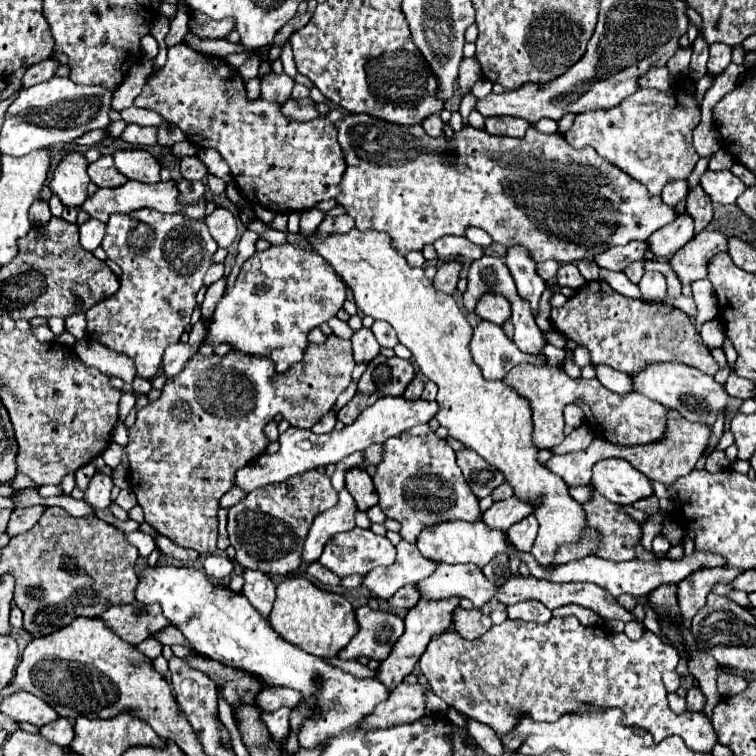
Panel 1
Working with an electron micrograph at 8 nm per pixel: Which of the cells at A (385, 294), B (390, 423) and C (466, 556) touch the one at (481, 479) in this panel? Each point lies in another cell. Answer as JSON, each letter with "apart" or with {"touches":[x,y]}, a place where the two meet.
{"A":{"touches":[487,461]},"B":"apart","C":"apart"}

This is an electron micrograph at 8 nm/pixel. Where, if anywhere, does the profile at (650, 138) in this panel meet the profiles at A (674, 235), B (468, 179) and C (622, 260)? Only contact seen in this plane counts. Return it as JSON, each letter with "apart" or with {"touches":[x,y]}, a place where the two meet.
{"A":"apart","B":{"touches":[611,164]},"C":"apart"}

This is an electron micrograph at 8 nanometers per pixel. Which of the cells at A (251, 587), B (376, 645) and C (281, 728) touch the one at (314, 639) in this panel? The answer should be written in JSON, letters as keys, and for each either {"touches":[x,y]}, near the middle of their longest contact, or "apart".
{"A":{"touches":[273,601]},"B":{"touches":[353,635]},"C":"apart"}

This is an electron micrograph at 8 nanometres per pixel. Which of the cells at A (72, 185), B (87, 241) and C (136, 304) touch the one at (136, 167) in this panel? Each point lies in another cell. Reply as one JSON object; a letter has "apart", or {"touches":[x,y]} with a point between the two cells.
{"A":"apart","B":"apart","C":"apart"}

